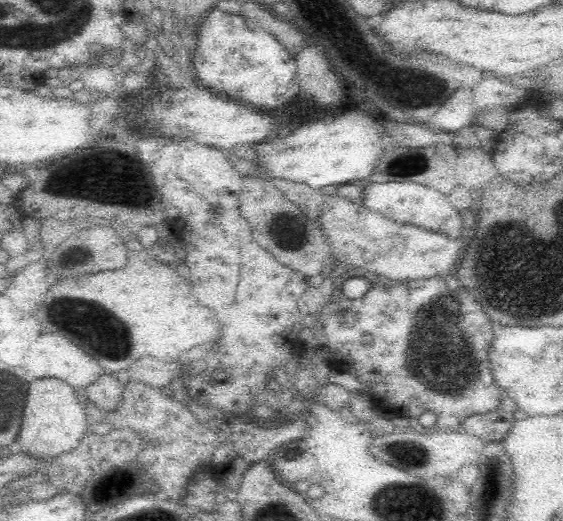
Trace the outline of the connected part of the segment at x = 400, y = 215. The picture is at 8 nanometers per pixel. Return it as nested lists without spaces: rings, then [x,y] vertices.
[[[385,182],[385,184],[367,184],[365,192],[363,192],[362,200],[365,202],[363,206],[367,206],[369,210],[377,210],[389,218],[395,218],[401,224],[415,224],[433,232],[441,232],[447,234],[449,238],[457,238],[461,234],[463,222],[461,222],[461,212],[457,208],[453,208],[447,200],[437,190],[431,190],[427,186],[419,186],[419,184],[411,184],[411,182]]]

